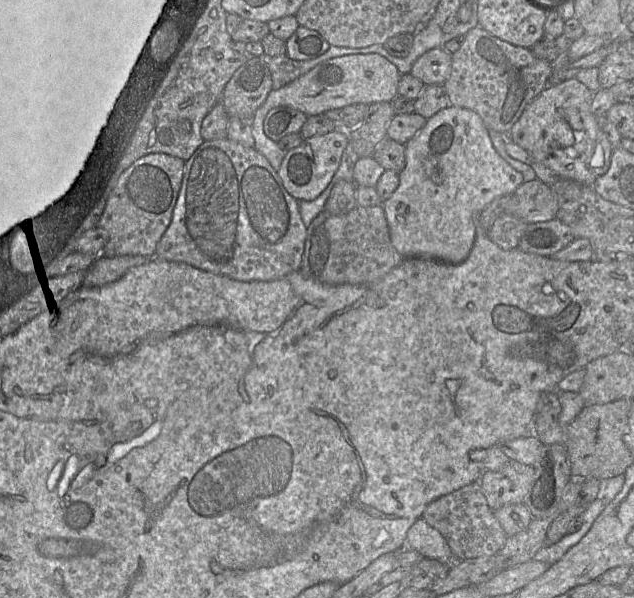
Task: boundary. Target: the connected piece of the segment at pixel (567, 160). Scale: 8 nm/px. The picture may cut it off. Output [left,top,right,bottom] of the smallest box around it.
[508,79,614,186]

